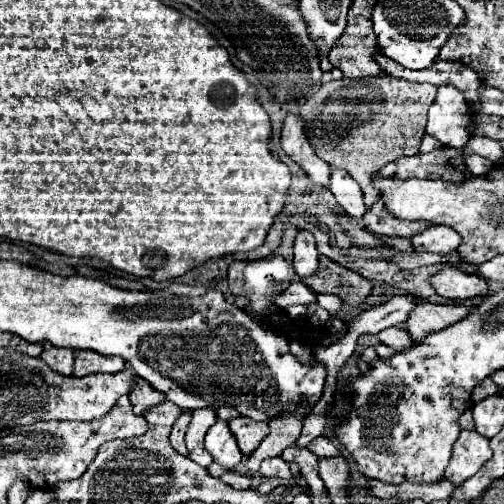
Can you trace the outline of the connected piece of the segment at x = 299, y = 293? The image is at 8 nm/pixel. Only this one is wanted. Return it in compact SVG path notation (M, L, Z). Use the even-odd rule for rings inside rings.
M293 282L285 290L285 294L279 296L279 302L275 302L275 304L281 304L283 308L287 308L287 306L293 306L293 304L309 306L313 302L317 302L317 294L311 288L307 288L303 282Z

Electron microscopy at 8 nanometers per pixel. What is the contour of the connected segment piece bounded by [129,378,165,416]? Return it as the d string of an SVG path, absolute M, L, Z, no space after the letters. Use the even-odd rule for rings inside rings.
M137 378L135 388L129 394L129 400L133 404L133 412L137 416L143 416L145 410L149 410L149 408L157 406L159 402L163 402L165 400L165 394L163 392L157 392L155 388L151 388L151 384L147 384L147 380Z

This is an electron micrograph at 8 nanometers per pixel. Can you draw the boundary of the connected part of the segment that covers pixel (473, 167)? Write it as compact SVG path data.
M467 156L467 166L471 172L477 172L477 174L485 174L487 170L495 168L495 164L489 158L481 156Z

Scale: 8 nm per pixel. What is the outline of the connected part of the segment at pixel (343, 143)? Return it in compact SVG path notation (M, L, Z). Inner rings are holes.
M383 78L383 80L333 80L323 84L313 96L309 96L301 106L301 116L305 116L305 132L307 138L317 152L321 160L335 168L345 168L353 180L361 186L364 203L367 208L373 206L378 192L373 186L373 178L385 164L393 162L395 156L413 156L419 152L421 138L425 134L425 122L427 122L427 108L435 100L437 86L431 84L411 84L399 78ZM333 92L375 92L371 100L357 98L333 98Z

